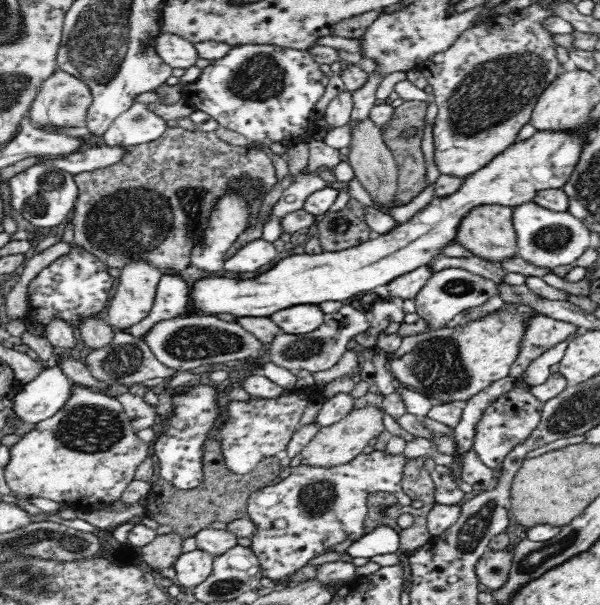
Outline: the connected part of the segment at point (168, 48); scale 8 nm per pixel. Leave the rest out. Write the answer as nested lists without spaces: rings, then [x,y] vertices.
[[[162,28],[159,32],[160,34],[154,40],[153,49],[166,64],[184,71],[196,62],[197,52],[192,43]]]

